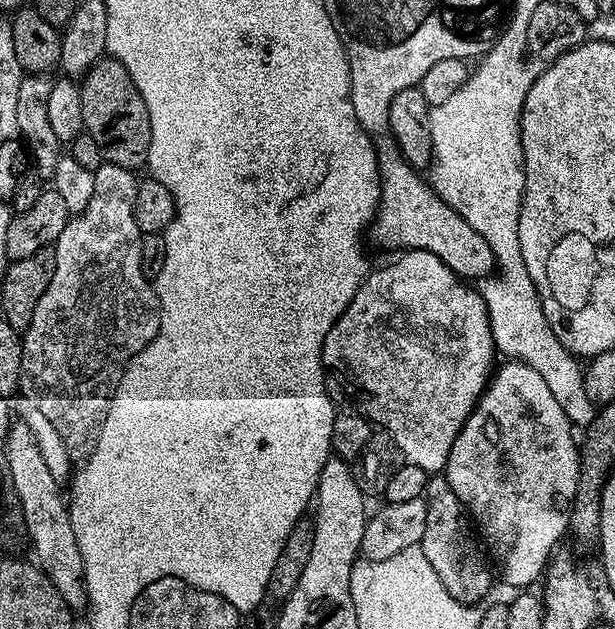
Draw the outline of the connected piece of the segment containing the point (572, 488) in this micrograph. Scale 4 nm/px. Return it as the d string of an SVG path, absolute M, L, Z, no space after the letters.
M509 359L504 363L506 365L496 366L485 386L485 392L459 431L443 476L451 491L465 506L468 516L475 522L499 569L501 564L506 583L514 585L514 590L521 591L542 580L549 558L560 546L557 544L561 536L566 536L569 510L579 483L581 459L578 442L573 442L574 426L563 407L555 403L555 395L551 395L543 378L522 361Z

